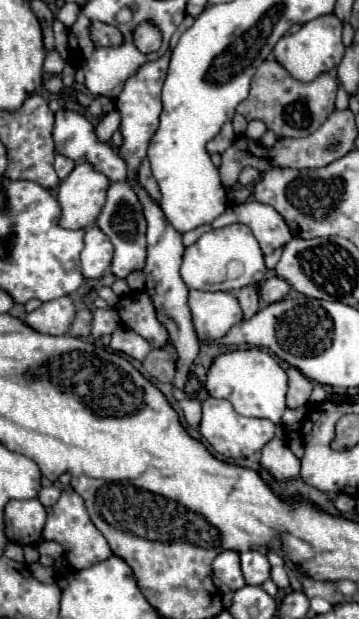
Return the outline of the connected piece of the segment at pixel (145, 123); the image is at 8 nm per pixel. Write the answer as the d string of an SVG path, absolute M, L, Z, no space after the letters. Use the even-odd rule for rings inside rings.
M165 52L159 60L153 60L153 62L147 62L143 66L139 66L139 70L125 82L121 94L115 98L115 108L117 112L121 114L121 134L123 134L123 144L119 148L119 154L125 159L127 166L135 167L135 175L137 175L137 167L141 161L147 156L147 149L149 146L149 140L151 136L155 134L157 126L159 126L159 114L161 114L161 88L163 88L163 82L165 82L165 76L167 76L167 66L169 66L169 52Z

